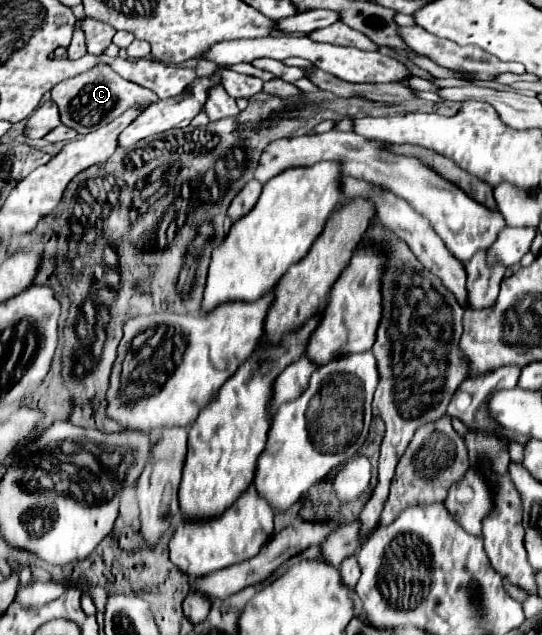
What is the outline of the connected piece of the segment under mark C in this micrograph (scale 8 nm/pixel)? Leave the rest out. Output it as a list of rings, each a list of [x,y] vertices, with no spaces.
[[[96,65],[94,69],[88,69],[76,77],[64,79],[56,83],[50,93],[52,93],[52,101],[60,109],[60,121],[66,127],[72,127],[80,135],[86,135],[98,127],[104,127],[106,123],[122,115],[126,107],[134,107],[134,105],[146,107],[158,101],[154,91],[122,79],[114,69],[110,69],[110,65]]]

